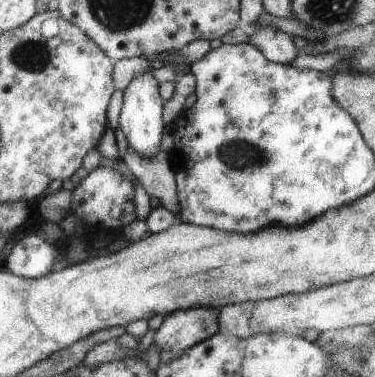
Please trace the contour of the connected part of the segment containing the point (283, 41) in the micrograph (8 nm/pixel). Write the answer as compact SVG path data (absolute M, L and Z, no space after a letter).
M255 25L255 32L249 36L250 44L257 46L267 59L275 64L292 65L298 56L299 49L295 46L291 35L271 27Z

